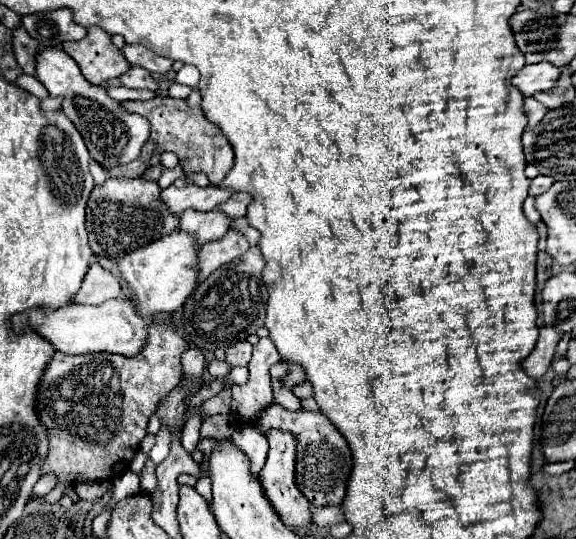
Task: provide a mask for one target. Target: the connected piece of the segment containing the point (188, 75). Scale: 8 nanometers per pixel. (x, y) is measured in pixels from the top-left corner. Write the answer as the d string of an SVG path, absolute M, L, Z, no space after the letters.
M184 65L184 67L176 73L176 83L188 85L188 87L196 87L196 85L198 85L198 69L192 67L192 65Z

